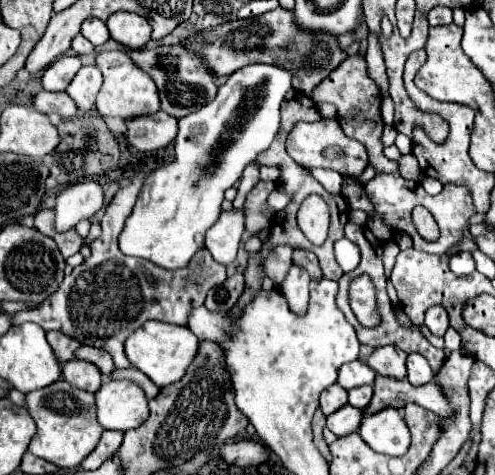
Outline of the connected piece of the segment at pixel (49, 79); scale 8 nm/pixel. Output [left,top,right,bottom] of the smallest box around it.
[43,55,81,91]

